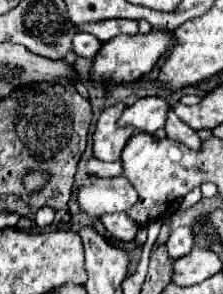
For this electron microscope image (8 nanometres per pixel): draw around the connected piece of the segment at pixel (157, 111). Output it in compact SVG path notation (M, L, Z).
M143 97L127 107L119 119L119 125L133 125L139 131L155 133L165 127L165 115L169 111L169 103L161 97Z

